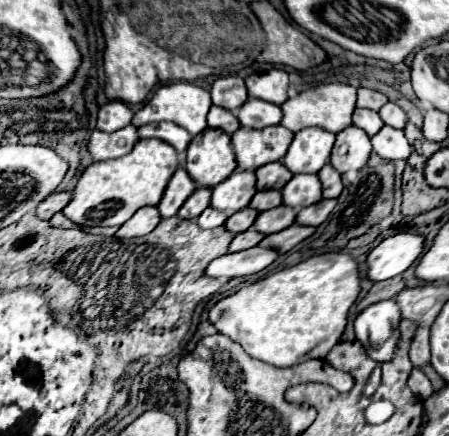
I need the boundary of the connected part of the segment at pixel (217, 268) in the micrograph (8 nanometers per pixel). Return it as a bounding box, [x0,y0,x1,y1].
[206,246,278,278]

